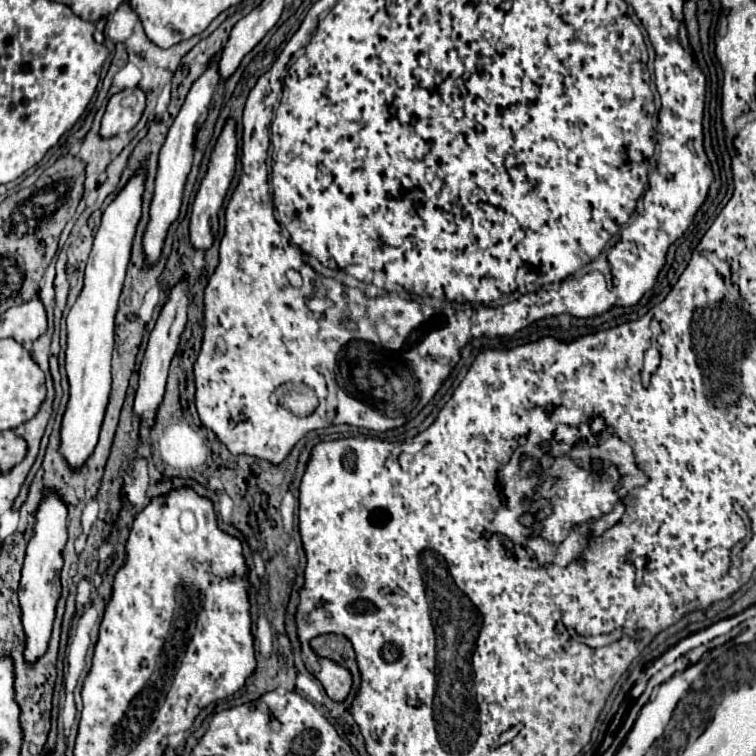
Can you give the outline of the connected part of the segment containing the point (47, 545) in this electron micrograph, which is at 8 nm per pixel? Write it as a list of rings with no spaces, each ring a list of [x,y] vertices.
[[[44,490],[44,498],[36,512],[36,524],[34,534],[28,542],[26,560],[22,568],[22,580],[20,580],[20,606],[22,606],[22,624],[26,634],[26,650],[24,658],[26,662],[36,662],[48,648],[48,640],[52,634],[52,622],[56,612],[56,602],[60,598],[60,570],[62,570],[62,550],[68,540],[66,532],[66,516],[68,508],[58,494],[52,490]]]

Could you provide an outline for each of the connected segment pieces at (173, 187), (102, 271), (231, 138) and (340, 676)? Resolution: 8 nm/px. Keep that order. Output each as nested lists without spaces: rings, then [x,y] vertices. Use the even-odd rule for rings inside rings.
[[[216,54],[210,60],[210,66],[202,72],[202,76],[192,84],[168,136],[166,142],[160,150],[160,160],[158,160],[158,174],[156,174],[156,188],[154,188],[154,196],[152,196],[152,204],[150,204],[150,222],[144,230],[144,240],[142,240],[142,248],[144,248],[144,256],[146,256],[146,264],[154,264],[160,254],[162,254],[162,246],[164,246],[164,238],[166,232],[170,228],[170,224],[178,218],[180,212],[180,204],[182,204],[182,192],[184,192],[184,184],[186,178],[190,174],[190,166],[192,166],[192,154],[194,154],[194,138],[196,132],[200,130],[200,126],[204,124],[206,116],[208,116],[208,108],[210,108],[210,100],[214,96],[214,90],[220,82],[220,74],[218,74],[218,60],[220,54]]]
[[[138,170],[120,194],[110,202],[102,214],[100,228],[94,238],[90,260],[84,276],[84,290],[66,316],[68,324],[68,348],[66,348],[66,374],[70,380],[70,400],[62,418],[62,444],[60,452],[66,462],[78,470],[94,452],[98,442],[100,424],[110,396],[110,360],[114,350],[114,316],[118,310],[118,298],[126,268],[130,262],[132,240],[142,216],[142,194],[146,184],[146,172]]]
[[[232,118],[226,120],[222,134],[216,140],[216,146],[210,154],[210,162],[208,162],[208,170],[206,176],[200,182],[198,194],[194,198],[192,204],[192,216],[190,216],[190,242],[194,244],[194,248],[200,250],[208,250],[214,242],[214,236],[218,234],[218,212],[222,208],[224,196],[230,188],[230,182],[234,178],[234,170],[236,170],[236,154],[238,154],[238,142],[236,142],[236,122]]]
[[[328,658],[320,660],[322,668],[316,674],[316,678],[322,682],[326,694],[334,700],[334,702],[342,702],[352,688],[352,674],[348,668],[344,668],[342,664],[336,664]],[[344,696],[344,698],[342,698]]]

